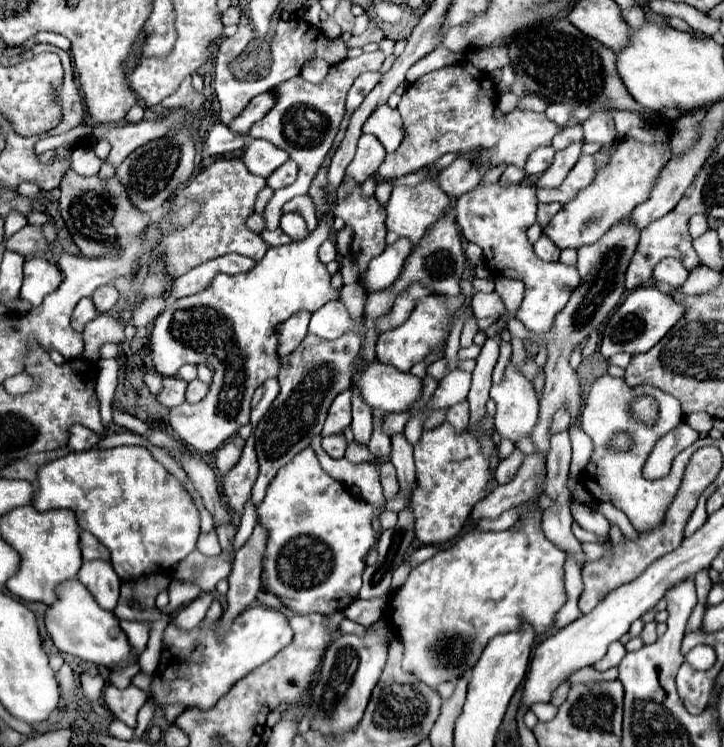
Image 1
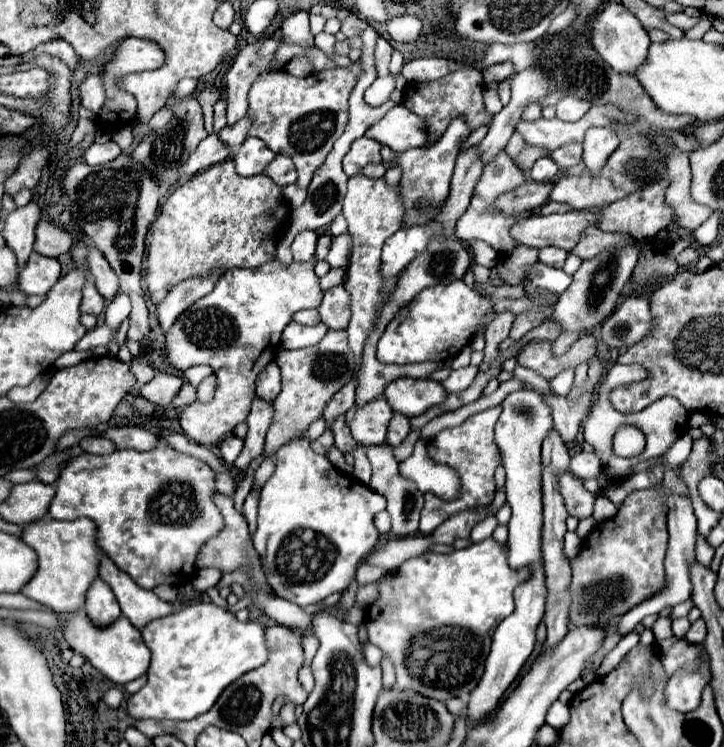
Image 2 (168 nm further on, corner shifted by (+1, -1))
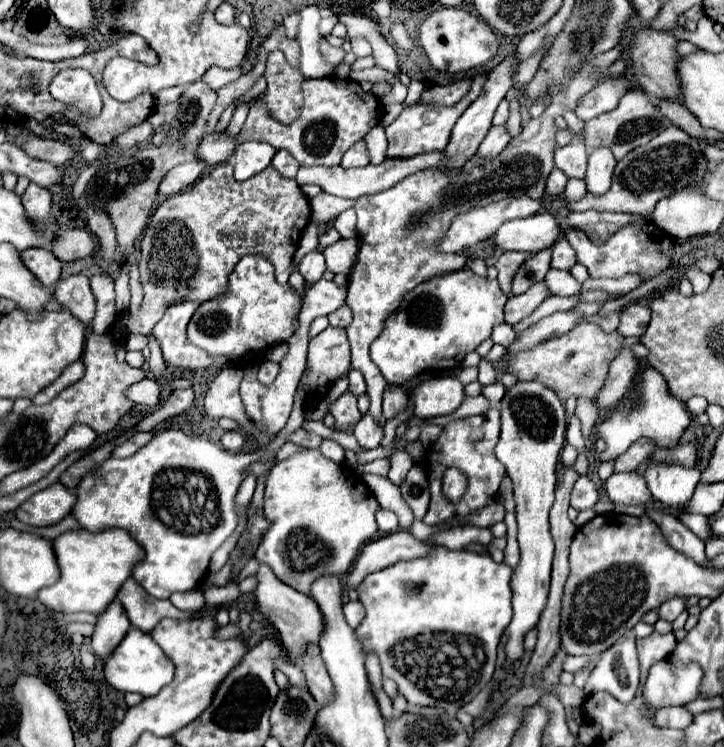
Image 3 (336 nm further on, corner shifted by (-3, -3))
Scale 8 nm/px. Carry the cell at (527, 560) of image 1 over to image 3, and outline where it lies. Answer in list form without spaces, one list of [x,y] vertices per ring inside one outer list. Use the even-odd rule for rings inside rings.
[[[433,546],[427,556],[401,560],[389,568],[369,574],[361,582],[357,592],[367,614],[355,628],[357,640],[365,652],[377,654],[383,676],[397,682],[399,692],[409,704],[441,708],[453,714],[451,710],[469,704],[495,672],[499,638],[513,614],[511,575],[507,564],[497,564],[487,554],[471,550],[453,552],[445,546]]]

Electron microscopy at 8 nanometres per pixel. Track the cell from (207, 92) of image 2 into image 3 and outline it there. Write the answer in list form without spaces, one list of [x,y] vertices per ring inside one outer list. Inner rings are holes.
[[[211,66],[211,68],[203,74],[203,80],[205,80],[209,86],[213,86],[213,90],[219,90],[221,86],[231,84],[233,80],[237,80],[241,74],[243,74],[243,68],[225,70],[225,68],[219,68],[219,66]]]

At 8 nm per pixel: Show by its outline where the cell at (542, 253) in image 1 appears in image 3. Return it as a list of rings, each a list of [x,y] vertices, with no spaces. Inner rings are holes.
[[[561,238],[553,244],[551,248],[553,252],[553,260],[551,260],[551,268],[559,268],[559,270],[571,270],[575,264],[577,264],[577,256],[575,256],[575,250],[571,248],[571,244]]]

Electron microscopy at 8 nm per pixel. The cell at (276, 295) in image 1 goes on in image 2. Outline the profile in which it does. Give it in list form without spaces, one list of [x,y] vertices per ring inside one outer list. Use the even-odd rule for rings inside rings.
[[[275,258],[253,270],[231,268],[219,278],[211,294],[189,306],[167,330],[165,350],[175,370],[183,372],[195,364],[207,364],[217,378],[213,400],[207,404],[193,402],[179,416],[179,424],[191,440],[211,446],[247,418],[255,398],[257,374],[275,360],[283,328],[297,310],[319,308],[321,304],[321,286],[313,266],[315,258],[289,266]]]

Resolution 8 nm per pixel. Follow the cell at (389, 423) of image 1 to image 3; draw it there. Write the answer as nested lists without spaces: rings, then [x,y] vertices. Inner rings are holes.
[[[365,414],[357,422],[357,426],[353,430],[353,436],[357,438],[357,442],[359,442],[359,446],[363,450],[371,450],[371,448],[377,448],[379,446],[381,438],[383,438],[383,430],[377,428],[377,424],[373,424],[373,418],[369,414]]]

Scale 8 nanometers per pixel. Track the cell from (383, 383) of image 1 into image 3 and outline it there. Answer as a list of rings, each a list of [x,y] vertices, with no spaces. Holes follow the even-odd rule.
[[[455,376],[425,380],[413,392],[415,416],[423,420],[433,416],[447,416],[461,406],[463,398],[465,388]]]

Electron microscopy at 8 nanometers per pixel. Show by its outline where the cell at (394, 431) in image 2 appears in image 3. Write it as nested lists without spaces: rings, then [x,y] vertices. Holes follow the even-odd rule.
[[[389,384],[383,392],[383,414],[387,420],[391,420],[395,414],[399,414],[407,404],[407,394],[399,388]]]

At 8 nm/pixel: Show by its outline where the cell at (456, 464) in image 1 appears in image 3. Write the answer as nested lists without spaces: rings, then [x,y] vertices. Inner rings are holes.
[[[491,408],[487,412],[487,416],[479,414],[479,416],[469,416],[469,418],[457,418],[443,426],[443,432],[431,444],[429,456],[427,456],[427,478],[429,478],[429,490],[431,490],[431,504],[423,518],[425,524],[435,526],[435,524],[445,524],[449,518],[467,518],[467,516],[475,514],[477,510],[495,502],[499,484],[505,476],[505,466],[493,454],[495,444],[499,440],[499,426],[501,426],[499,410],[495,410],[495,408]],[[447,468],[461,470],[469,480],[469,486],[467,486],[463,498],[455,504],[445,500],[445,496],[441,492],[443,472]]]

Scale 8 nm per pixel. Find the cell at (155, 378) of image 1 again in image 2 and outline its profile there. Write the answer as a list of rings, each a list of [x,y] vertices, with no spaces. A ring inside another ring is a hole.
[[[131,362],[131,370],[133,370],[133,374],[135,374],[135,378],[137,378],[139,384],[147,384],[147,382],[151,382],[153,376],[155,376],[155,370],[153,370],[149,364]]]

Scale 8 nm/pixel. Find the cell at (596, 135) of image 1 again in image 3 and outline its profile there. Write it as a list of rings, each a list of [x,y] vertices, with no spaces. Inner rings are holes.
[[[597,148],[591,150],[589,154],[589,168],[587,168],[587,190],[593,196],[601,196],[611,188],[613,180],[613,170],[615,170],[615,158],[607,148]]]

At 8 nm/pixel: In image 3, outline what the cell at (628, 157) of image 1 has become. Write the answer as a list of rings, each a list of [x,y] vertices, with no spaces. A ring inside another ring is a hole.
[[[535,214],[529,218],[505,222],[489,242],[501,250],[541,252],[551,248],[559,236],[559,224],[551,214]]]

